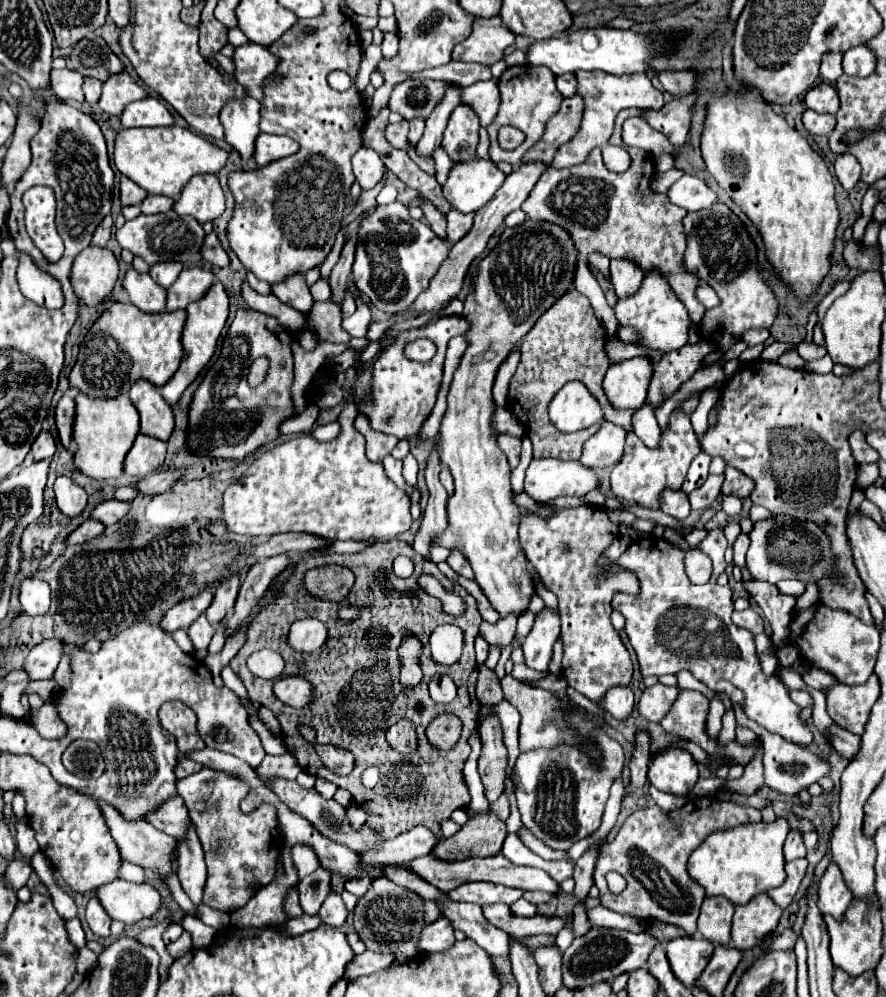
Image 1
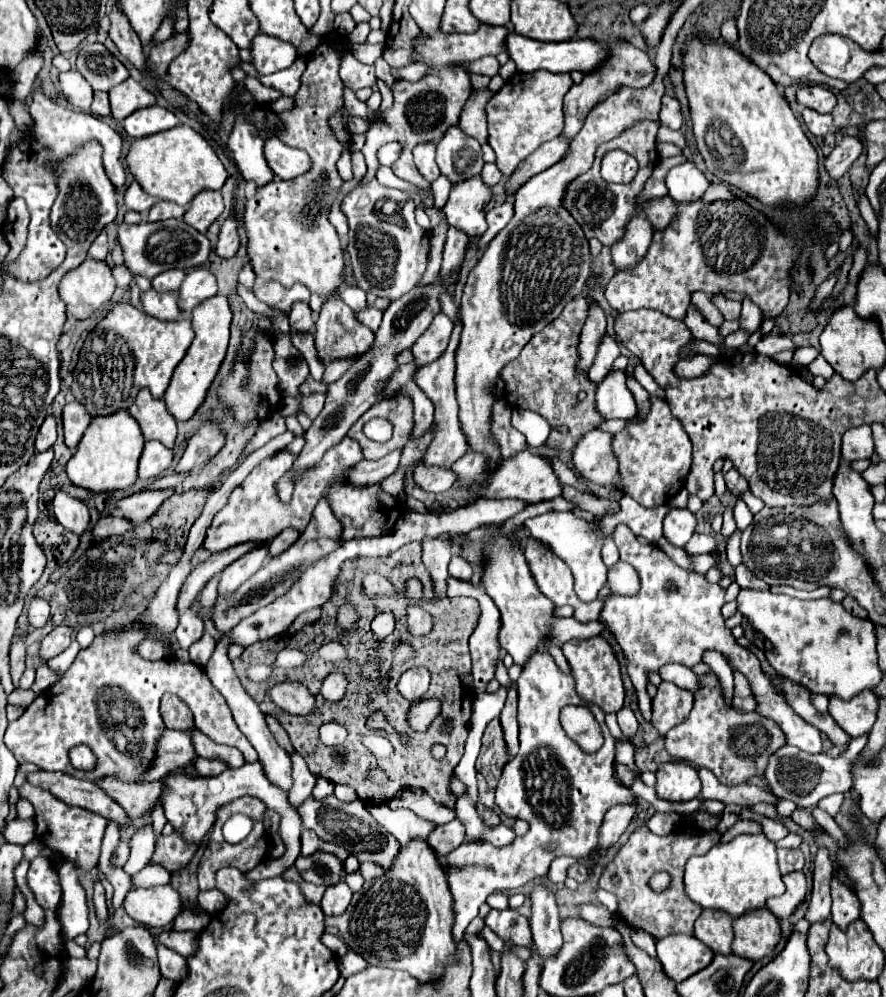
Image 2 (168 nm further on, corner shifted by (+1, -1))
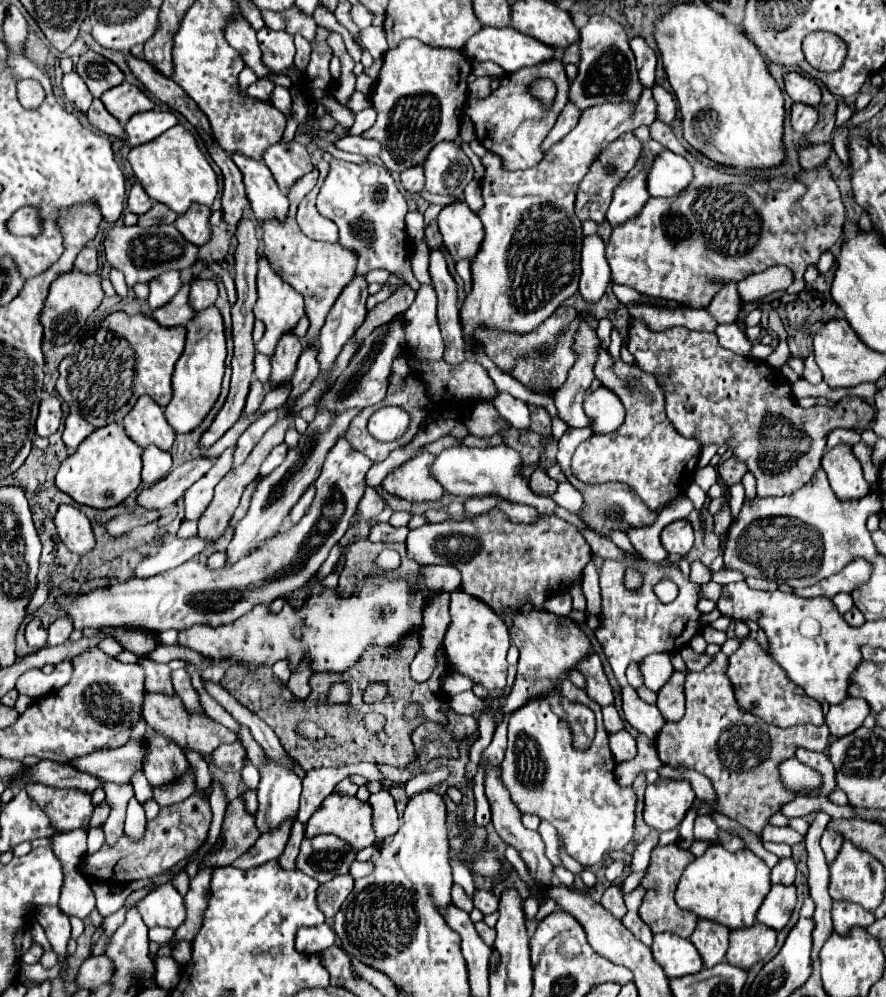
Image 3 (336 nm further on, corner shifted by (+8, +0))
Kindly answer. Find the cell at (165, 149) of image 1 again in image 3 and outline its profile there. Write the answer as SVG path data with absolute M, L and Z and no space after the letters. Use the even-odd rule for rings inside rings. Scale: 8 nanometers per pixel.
M175 125L171 127L171 131L159 135L159 139L143 143L143 147L133 147L127 159L147 195L153 201L165 203L175 213L185 213L193 201L209 207L213 205L219 187L217 175L205 159L205 155L201 153L201 149L197 147L195 137L185 127Z

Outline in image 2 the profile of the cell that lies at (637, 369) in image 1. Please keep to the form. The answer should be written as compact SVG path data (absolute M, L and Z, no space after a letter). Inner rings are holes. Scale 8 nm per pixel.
M610 372L596 388L596 410L604 420L630 420L638 414L624 372Z

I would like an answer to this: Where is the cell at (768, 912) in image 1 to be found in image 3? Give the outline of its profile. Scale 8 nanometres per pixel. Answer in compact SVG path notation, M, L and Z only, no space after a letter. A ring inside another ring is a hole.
M759 921L753 927L731 931L727 963L749 969L761 959L761 955L767 955L775 947L775 935L777 933L771 931L771 927Z

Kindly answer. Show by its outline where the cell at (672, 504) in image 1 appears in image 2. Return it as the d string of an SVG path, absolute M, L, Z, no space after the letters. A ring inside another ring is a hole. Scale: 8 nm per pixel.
M674 508L664 520L664 538L678 548L684 548L696 530L696 516L686 508Z

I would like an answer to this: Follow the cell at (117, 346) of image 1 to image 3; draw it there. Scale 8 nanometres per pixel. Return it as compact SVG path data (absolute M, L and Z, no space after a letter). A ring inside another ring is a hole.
M113 311L95 325L83 327L71 355L67 355L59 365L57 393L71 407L71 411L83 415L83 419L87 419L93 427L121 421L141 395L149 395L157 405L165 407L171 399L171 373L183 353L183 347L185 327L161 327L159 323L155 323L155 319L143 313L127 315L125 311Z

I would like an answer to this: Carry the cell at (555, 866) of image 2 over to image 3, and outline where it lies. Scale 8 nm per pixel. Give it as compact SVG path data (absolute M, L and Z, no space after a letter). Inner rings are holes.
M541 823L539 825L539 835L545 843L545 853L547 853L547 859L553 863L553 867L559 867L561 865L561 857L559 857L559 849L561 849L561 841L559 841L559 835L557 831L549 825L549 823Z

